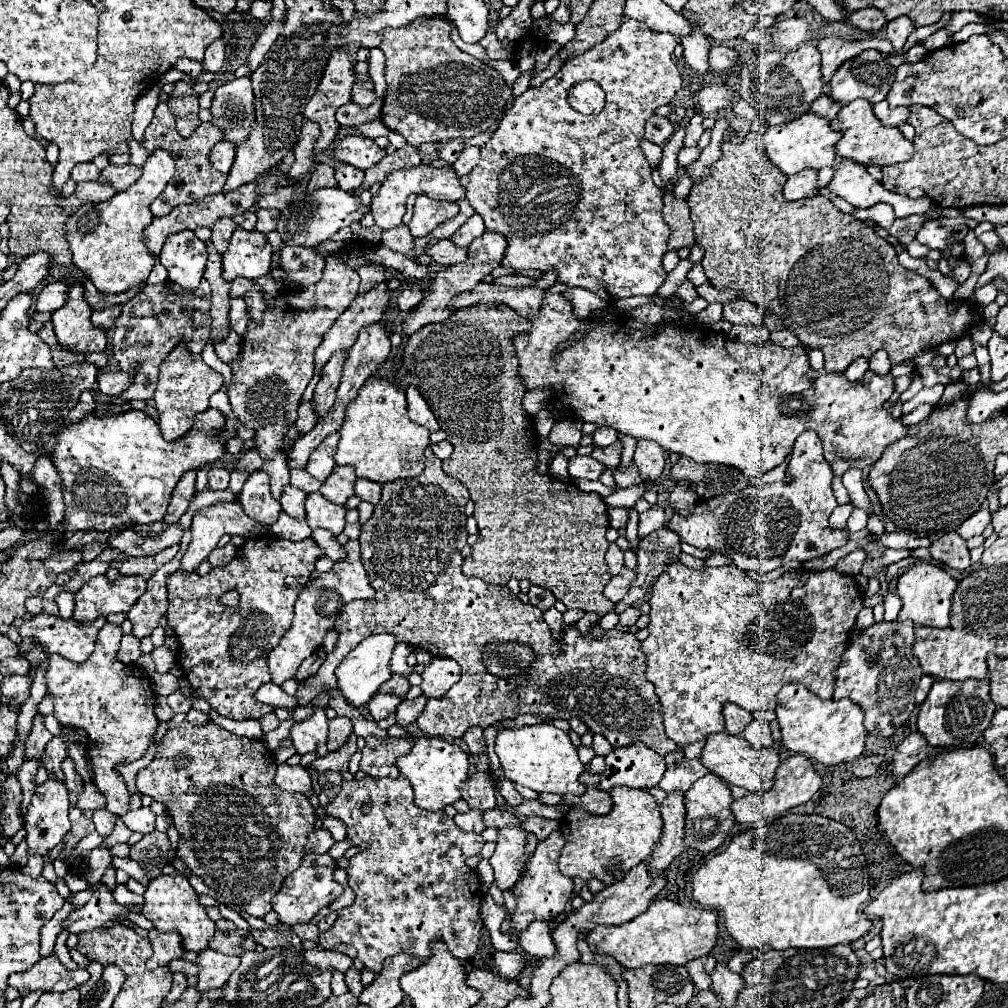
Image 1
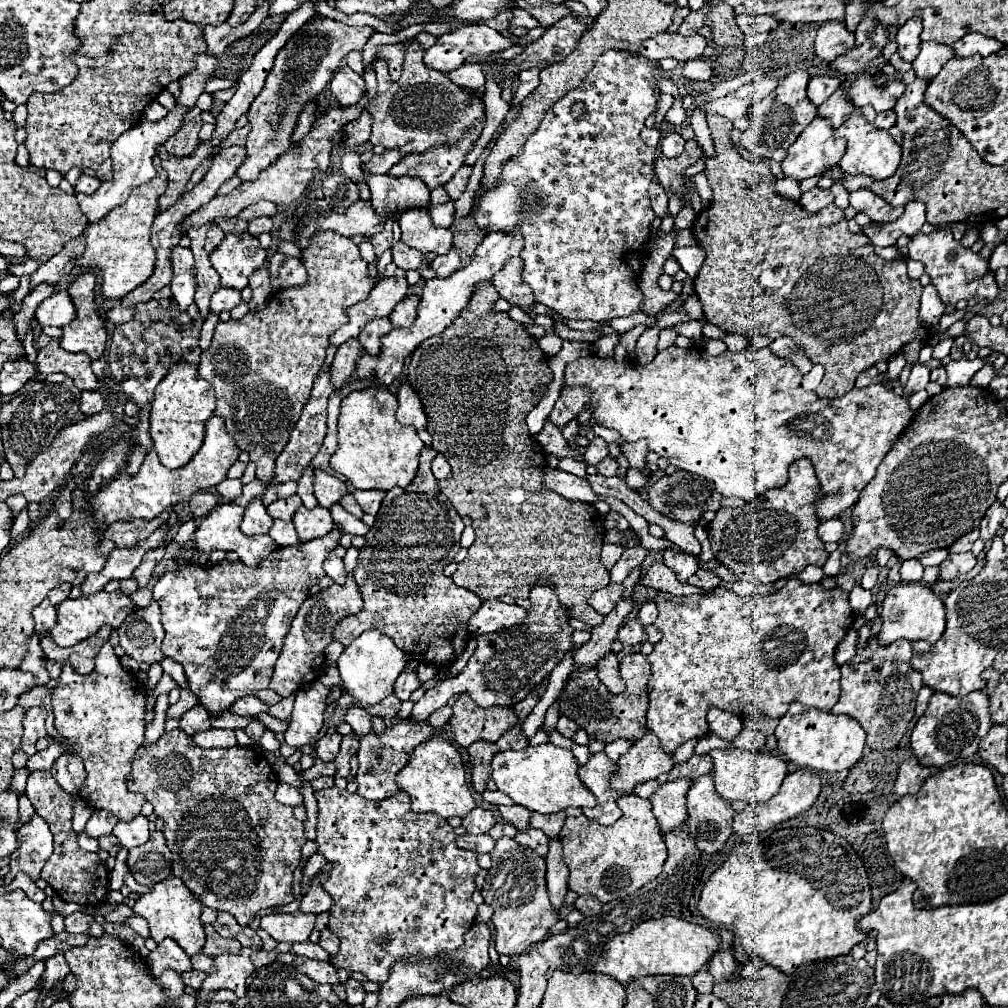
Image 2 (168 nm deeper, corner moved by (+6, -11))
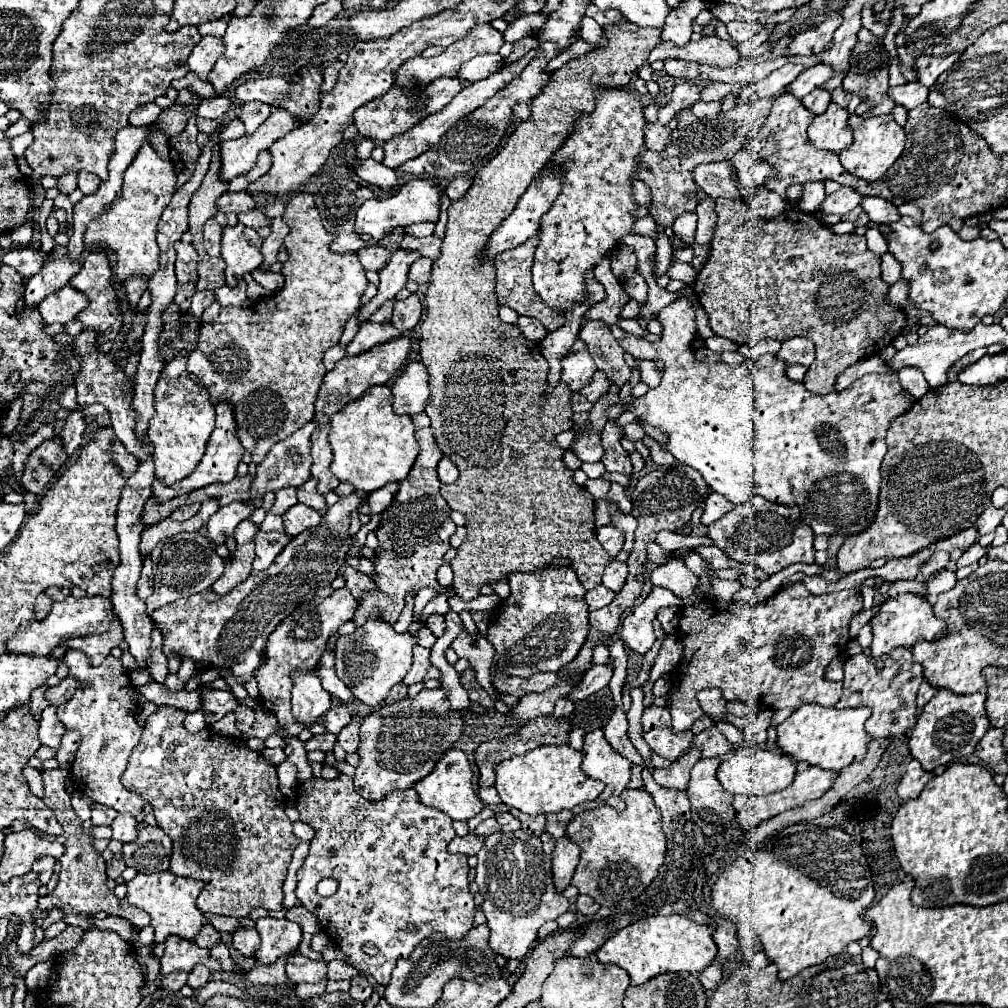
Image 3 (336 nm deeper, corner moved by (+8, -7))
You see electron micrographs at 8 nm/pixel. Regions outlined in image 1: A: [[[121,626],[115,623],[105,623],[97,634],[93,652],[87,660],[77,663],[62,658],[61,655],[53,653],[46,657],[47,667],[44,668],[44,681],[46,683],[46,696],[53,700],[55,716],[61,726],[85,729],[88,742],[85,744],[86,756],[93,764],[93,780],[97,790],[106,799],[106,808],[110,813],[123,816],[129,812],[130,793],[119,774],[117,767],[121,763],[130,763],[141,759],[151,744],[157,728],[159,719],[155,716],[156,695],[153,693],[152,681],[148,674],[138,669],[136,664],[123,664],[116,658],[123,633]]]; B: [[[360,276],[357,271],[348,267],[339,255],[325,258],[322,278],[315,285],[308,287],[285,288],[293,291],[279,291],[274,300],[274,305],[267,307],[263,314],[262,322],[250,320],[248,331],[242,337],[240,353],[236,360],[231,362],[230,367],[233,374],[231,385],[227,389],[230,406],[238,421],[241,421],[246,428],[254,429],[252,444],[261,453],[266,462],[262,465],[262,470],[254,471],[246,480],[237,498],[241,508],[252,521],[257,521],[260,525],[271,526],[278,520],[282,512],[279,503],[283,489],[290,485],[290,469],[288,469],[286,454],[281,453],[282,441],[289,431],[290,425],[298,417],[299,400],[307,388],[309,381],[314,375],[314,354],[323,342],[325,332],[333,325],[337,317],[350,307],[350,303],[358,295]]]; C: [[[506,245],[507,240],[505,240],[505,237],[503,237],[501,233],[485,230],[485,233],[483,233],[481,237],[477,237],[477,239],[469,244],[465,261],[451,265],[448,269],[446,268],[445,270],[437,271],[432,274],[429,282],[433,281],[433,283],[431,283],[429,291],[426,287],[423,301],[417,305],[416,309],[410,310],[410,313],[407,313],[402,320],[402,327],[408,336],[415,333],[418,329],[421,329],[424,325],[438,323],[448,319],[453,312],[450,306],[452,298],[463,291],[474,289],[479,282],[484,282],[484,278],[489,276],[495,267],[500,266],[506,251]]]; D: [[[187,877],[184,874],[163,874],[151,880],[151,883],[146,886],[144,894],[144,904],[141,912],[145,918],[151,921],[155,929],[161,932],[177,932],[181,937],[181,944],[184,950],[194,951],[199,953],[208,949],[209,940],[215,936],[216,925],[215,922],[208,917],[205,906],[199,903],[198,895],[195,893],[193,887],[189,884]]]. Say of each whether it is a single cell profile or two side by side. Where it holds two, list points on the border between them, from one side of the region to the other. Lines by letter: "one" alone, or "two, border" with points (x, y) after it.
A: one
B: two, border (262, 470), (268, 474), (270, 494), (278, 501)
C: one
D: one

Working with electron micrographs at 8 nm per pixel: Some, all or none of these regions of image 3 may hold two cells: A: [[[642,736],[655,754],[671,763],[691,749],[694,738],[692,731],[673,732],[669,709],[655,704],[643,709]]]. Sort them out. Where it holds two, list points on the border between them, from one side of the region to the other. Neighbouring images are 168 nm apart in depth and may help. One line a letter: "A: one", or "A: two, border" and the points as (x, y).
A: one

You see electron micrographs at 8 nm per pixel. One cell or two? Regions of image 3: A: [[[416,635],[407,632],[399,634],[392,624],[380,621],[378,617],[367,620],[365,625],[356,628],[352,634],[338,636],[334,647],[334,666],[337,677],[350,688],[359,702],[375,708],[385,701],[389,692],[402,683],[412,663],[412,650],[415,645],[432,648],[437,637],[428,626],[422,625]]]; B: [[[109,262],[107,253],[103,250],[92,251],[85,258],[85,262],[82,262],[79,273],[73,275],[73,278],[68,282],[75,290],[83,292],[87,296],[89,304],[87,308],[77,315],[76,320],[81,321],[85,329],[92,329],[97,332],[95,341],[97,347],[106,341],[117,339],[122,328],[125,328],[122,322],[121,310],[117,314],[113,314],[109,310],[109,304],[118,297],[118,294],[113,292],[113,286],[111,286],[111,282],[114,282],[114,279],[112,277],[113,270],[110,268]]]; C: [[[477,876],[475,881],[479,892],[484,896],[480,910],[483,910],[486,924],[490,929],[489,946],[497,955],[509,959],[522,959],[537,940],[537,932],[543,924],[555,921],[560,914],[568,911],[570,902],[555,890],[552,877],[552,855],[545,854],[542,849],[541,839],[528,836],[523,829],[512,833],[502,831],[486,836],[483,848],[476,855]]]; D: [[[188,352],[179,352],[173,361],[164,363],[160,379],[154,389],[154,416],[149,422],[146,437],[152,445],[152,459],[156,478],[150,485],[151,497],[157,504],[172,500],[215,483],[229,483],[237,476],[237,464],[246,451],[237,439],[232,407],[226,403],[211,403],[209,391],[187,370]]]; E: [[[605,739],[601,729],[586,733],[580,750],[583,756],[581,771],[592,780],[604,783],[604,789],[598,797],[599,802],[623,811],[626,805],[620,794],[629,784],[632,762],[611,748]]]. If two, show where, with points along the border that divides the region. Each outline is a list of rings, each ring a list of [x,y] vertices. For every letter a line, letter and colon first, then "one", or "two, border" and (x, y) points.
A: one
B: one
C: one
D: two, border (214, 405), (214, 427), (206, 441), (204, 452), (192, 471), (173, 484), (156, 478)
E: one

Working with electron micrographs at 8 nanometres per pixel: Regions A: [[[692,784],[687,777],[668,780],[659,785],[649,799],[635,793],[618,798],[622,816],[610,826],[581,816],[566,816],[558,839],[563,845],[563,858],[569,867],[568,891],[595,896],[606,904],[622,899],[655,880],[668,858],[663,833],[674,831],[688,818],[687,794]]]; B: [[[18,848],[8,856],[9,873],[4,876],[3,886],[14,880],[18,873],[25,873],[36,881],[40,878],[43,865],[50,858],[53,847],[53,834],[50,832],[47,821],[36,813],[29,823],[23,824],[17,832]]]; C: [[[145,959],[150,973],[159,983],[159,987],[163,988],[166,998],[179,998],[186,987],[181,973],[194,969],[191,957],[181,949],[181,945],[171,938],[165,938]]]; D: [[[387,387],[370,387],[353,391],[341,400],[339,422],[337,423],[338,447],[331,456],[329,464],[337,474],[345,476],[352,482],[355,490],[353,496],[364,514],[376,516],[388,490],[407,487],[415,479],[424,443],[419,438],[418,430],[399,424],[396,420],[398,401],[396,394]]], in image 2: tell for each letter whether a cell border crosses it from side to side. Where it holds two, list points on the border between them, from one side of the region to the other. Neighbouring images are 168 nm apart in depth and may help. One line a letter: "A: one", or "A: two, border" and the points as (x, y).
A: two, border (649, 799), (652, 813), (662, 833)
B: one
C: two, border (180, 973), (175, 969), (168, 968), (161, 975), (154, 977)
D: two, border (355, 489), (382, 489), (386, 491)

